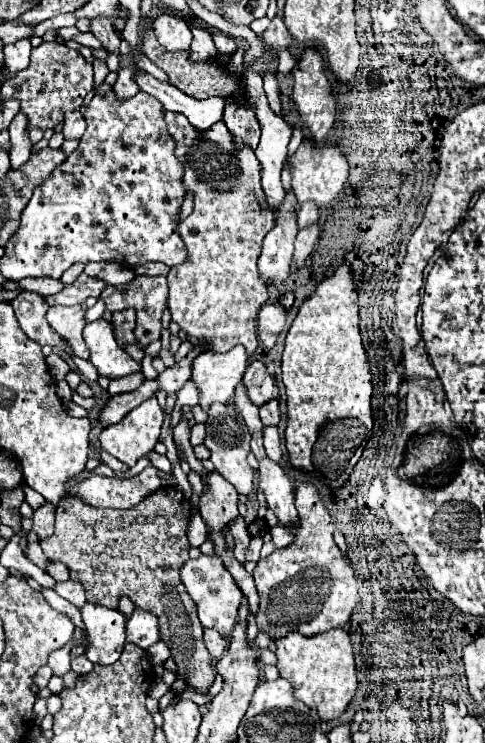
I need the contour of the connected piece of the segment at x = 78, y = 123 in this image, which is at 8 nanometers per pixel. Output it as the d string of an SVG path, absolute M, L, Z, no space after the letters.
M78 110L66 112L66 118L64 118L64 130L62 130L64 136L66 136L66 140L82 136L84 130L86 130L86 122L84 122L82 112L78 112Z

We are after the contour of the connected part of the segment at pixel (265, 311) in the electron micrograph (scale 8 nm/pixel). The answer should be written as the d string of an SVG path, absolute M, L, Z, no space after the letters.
M278 302L264 304L258 314L258 338L266 348L274 348L278 334L284 328L286 308Z

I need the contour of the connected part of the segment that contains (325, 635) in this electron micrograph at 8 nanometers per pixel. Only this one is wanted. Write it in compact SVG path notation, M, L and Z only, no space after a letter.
M332 628L316 636L302 636L298 632L290 632L288 636L276 640L276 648L276 668L280 670L282 678L294 684L294 696L306 706L318 710L318 716L322 720L338 718L346 710L358 686L354 650L350 644L348 630Z

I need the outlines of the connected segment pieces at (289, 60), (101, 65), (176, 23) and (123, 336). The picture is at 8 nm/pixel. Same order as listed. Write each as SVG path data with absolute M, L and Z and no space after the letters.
M280 50L278 62L280 62L278 64L278 72L282 72L282 74L288 74L294 68L294 64L296 64L296 60L292 58L292 54L288 50Z
M94 58L92 66L94 66L94 86L100 86L100 84L104 82L104 78L108 76L106 62L104 62L104 60L98 60L98 58Z
M164 12L154 20L154 32L158 42L166 50L188 50L192 42L190 28L180 14Z
M134 308L114 312L110 324L114 328L114 336L116 336L116 342L120 348L126 348L126 344L136 344L136 336L134 336L136 312L134 312Z

